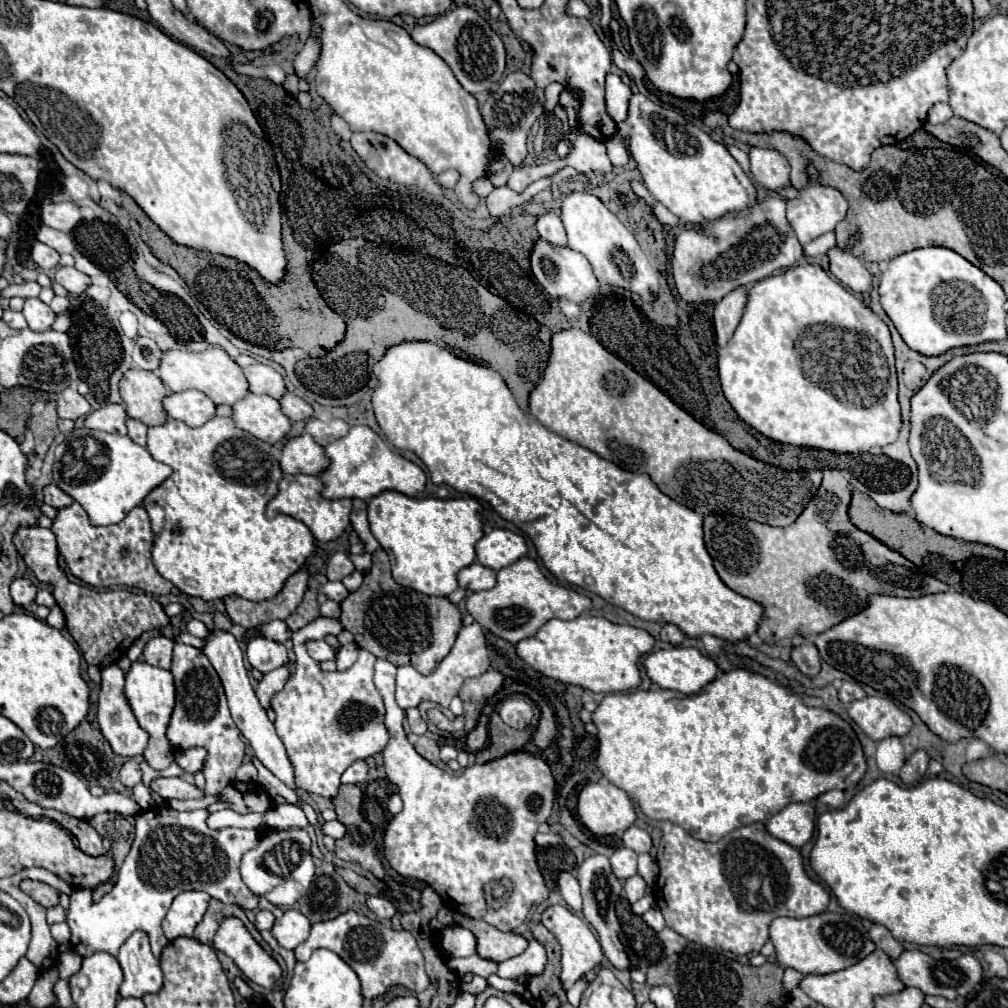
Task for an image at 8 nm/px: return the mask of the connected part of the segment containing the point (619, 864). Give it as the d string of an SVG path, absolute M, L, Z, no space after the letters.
M621 846L613 852L611 866L613 866L613 874L619 880L627 880L627 878L637 874L637 854L631 848Z

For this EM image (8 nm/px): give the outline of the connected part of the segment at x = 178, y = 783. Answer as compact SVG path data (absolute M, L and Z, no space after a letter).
M155 778L151 782L151 790L155 794L159 794L161 798L169 800L169 798L203 798L205 790L197 788L195 784L189 784L183 778Z

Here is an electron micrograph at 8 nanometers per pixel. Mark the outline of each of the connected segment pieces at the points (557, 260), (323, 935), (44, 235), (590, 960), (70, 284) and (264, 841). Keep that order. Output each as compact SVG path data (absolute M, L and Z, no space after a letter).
M539 240L531 252L531 268L539 284L555 298L565 298L575 304L583 304L587 298L599 294L599 282L591 270L587 258L571 248L555 248L547 240Z
M349 910L335 920L313 924L309 938L295 948L297 962L305 962L317 948L329 948L337 952L359 976L363 996L369 1000L383 998L387 988L405 986L409 992L423 992L429 986L429 976L425 974L423 954L417 948L415 938L407 930L393 930L383 924L375 924L363 914Z
M41 226L41 230L37 232L37 240L55 248L59 254L71 254L75 250L75 244L73 244L73 238L61 230L55 230L55 228L49 228L49 226Z
M549 906L545 912L543 912L543 920L545 928L557 938L557 942L561 944L561 984L563 988L571 988L581 976L585 976L589 970L597 968L603 960L603 952L601 952L601 946L595 938L595 934L589 930L589 926L577 918L573 912L569 912L565 906Z
M57 268L55 272L55 282L59 282L61 286L65 286L69 290L69 294L81 294L87 290L87 286L91 284L91 278L75 268Z
M303 828L267 832L261 838L261 844L249 850L241 860L241 876L247 888L275 906L293 906L309 890L313 874L315 864L311 856L311 838Z

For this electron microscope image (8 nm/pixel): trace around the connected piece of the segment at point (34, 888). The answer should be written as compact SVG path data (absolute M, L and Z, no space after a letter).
M23 880L21 882L21 890L25 894L29 894L35 902L39 902L43 908L51 908L59 904L59 892L43 882L35 882L35 880Z

